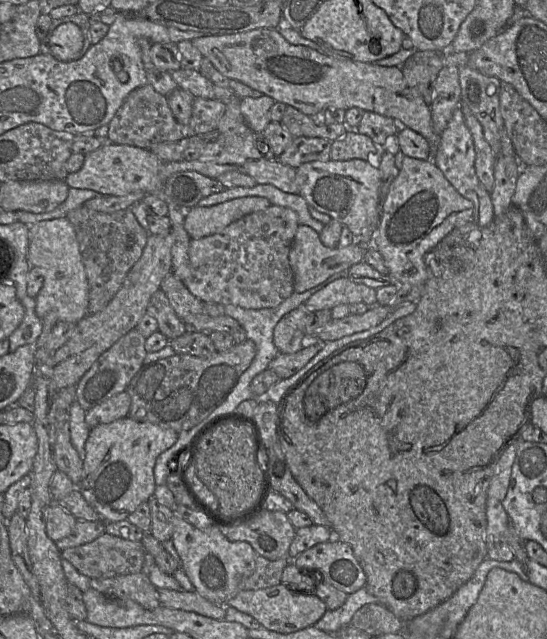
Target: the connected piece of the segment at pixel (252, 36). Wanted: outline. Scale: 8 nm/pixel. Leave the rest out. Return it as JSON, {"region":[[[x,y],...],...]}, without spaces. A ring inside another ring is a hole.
{"region":[[[276,28],[205,35],[191,40],[191,43],[225,77],[238,80],[307,116],[311,117],[323,109],[347,110],[355,107],[390,117],[399,126],[421,134],[433,146],[437,143],[438,137],[432,128],[431,107],[419,91],[408,86],[399,66],[383,67],[330,57],[307,46],[290,44]]]}

